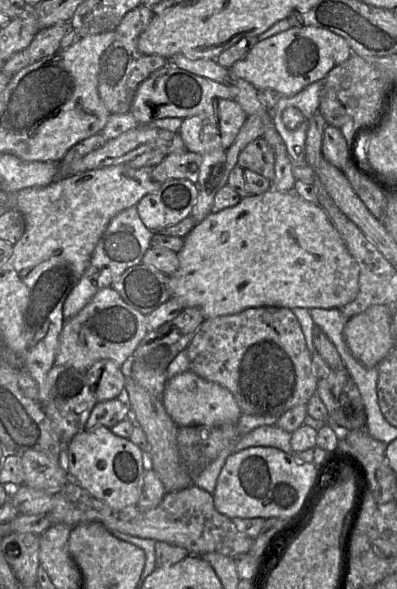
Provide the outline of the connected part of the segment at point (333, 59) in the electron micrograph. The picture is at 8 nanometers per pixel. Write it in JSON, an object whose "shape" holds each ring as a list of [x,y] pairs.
{"shape":[[[315,26],[292,27],[256,43],[244,59],[236,61],[230,70],[239,78],[252,84],[258,91],[272,90],[279,96],[291,97],[309,84],[322,81],[337,65],[352,55],[347,41],[326,29]]]}

